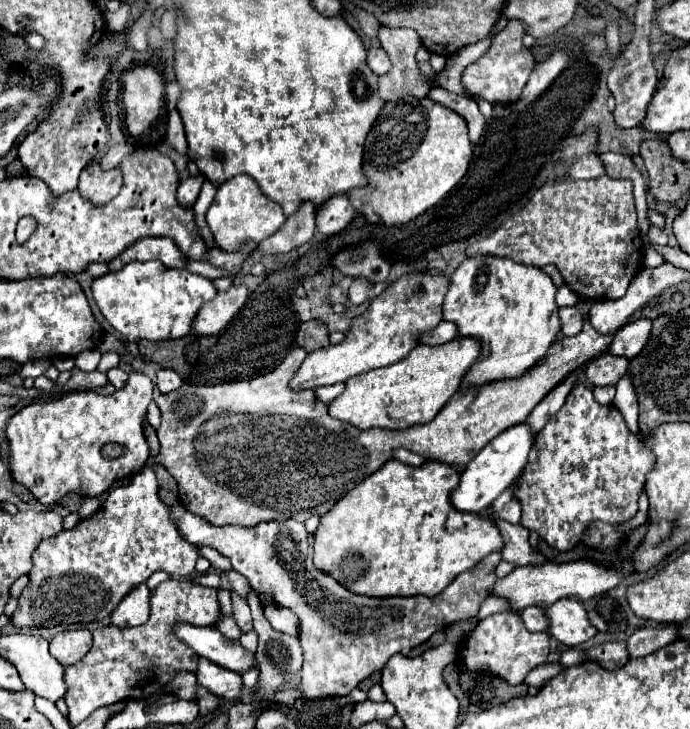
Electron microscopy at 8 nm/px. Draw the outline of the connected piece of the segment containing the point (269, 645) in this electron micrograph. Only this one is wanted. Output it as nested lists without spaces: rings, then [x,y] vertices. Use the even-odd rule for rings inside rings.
[[[252,594],[246,598],[250,608],[252,608],[252,618],[254,618],[254,630],[258,632],[260,640],[258,640],[258,650],[256,650],[256,658],[258,658],[258,670],[260,670],[260,686],[258,686],[258,700],[260,702],[270,702],[272,694],[276,690],[284,690],[284,688],[294,688],[300,684],[300,670],[302,670],[302,656],[298,654],[298,636],[290,636],[284,632],[276,632],[270,622],[266,620],[266,616],[262,614],[260,608],[260,600],[254,598]]]

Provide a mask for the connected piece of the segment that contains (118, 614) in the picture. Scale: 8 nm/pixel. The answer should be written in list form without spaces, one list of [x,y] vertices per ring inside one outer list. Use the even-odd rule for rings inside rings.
[[[140,584],[132,590],[132,594],[126,594],[124,600],[116,606],[112,612],[112,624],[118,628],[128,628],[128,626],[140,626],[148,620],[150,614],[150,590],[146,584]]]

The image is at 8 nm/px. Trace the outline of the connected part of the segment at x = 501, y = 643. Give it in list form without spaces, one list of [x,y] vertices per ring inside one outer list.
[[[508,612],[508,614],[492,614],[484,620],[478,620],[478,624],[466,634],[466,642],[460,648],[460,660],[464,668],[472,674],[488,672],[496,674],[498,678],[504,678],[508,684],[522,684],[524,676],[546,662],[548,656],[548,634],[546,632],[528,632],[524,622],[520,622],[520,616]]]

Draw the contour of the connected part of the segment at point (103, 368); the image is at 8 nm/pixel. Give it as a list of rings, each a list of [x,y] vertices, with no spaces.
[[[106,352],[106,354],[102,354],[102,360],[100,360],[100,364],[98,364],[98,370],[100,370],[100,372],[108,372],[110,368],[118,366],[118,358],[120,358],[120,356],[116,356],[116,352]]]

